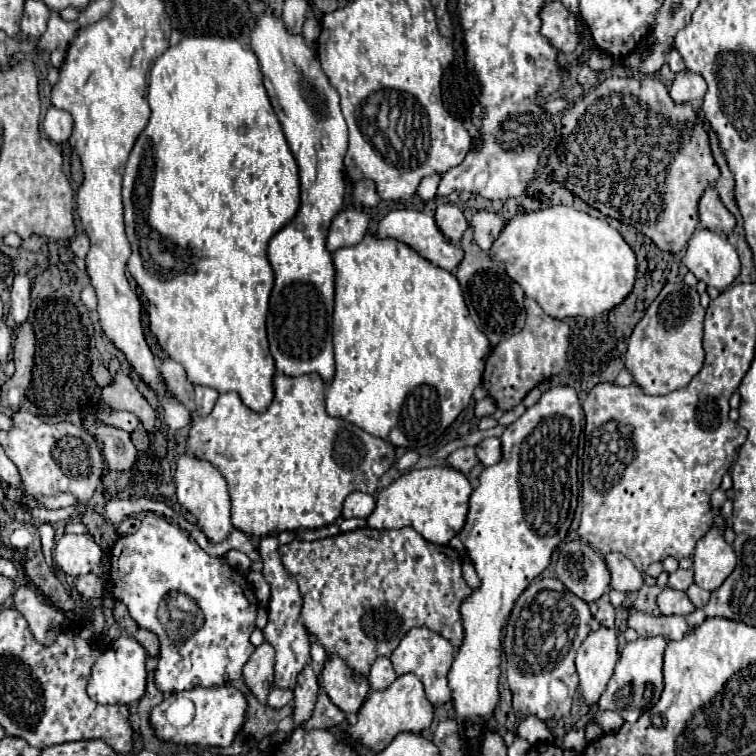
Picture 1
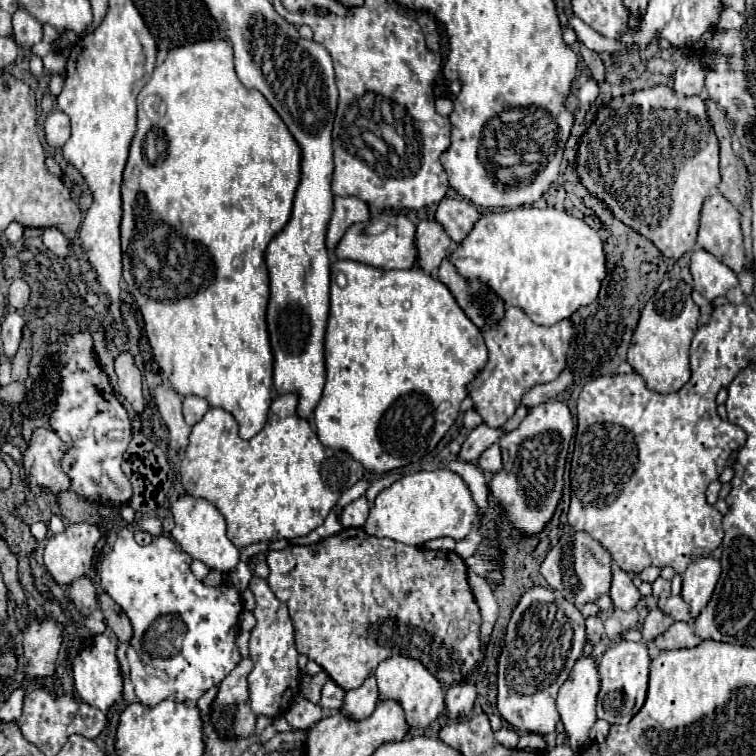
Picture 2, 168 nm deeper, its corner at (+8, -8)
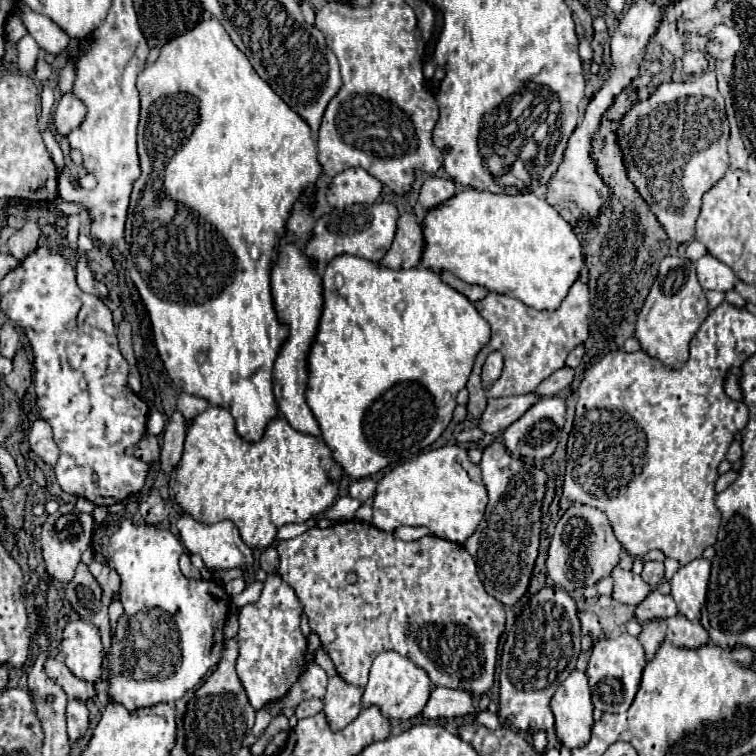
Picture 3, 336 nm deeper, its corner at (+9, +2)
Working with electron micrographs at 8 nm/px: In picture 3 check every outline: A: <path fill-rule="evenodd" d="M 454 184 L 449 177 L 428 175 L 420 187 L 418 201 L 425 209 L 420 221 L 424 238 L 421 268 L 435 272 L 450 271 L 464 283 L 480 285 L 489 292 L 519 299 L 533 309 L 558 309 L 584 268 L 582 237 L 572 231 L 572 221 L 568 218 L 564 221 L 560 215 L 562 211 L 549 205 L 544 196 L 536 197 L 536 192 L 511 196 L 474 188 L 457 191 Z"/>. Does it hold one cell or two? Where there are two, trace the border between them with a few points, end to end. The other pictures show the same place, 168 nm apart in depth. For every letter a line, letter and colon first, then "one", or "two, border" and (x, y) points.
A: two, border (457, 192), (441, 201), (425, 210)

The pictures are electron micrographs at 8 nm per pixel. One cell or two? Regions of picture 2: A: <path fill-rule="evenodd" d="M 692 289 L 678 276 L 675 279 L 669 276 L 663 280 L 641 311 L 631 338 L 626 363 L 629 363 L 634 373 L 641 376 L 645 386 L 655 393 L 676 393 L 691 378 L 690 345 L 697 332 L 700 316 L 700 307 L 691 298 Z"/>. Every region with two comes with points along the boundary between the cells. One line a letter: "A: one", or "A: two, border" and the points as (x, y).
A: one

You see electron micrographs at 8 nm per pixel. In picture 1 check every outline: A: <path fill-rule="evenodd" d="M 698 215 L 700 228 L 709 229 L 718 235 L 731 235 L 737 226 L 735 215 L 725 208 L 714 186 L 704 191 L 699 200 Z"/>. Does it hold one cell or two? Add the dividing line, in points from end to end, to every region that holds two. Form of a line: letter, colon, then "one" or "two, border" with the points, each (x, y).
A: one

